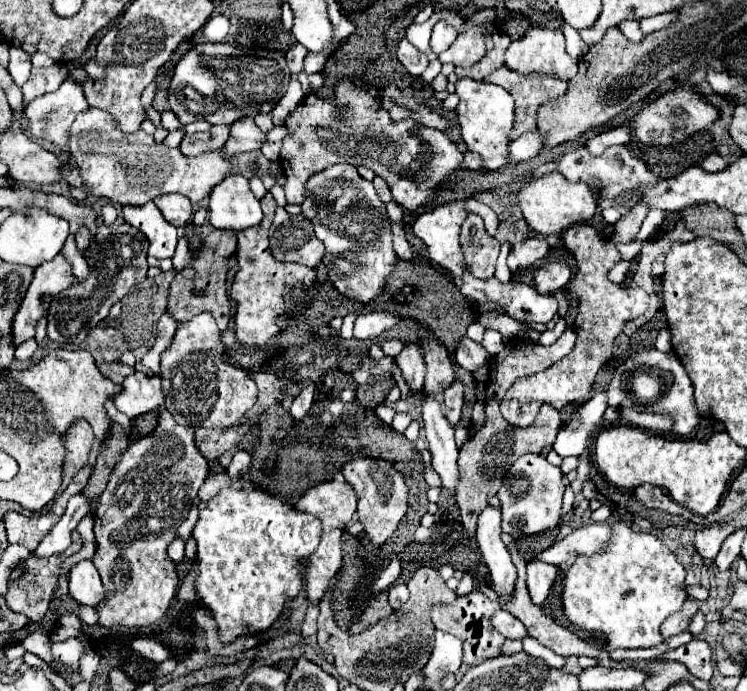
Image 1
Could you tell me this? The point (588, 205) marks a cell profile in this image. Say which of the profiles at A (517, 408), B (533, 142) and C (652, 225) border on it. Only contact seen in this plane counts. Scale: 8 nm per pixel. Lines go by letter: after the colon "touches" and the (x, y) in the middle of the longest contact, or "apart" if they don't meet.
A: touches (574, 224)
B: apart
C: apart

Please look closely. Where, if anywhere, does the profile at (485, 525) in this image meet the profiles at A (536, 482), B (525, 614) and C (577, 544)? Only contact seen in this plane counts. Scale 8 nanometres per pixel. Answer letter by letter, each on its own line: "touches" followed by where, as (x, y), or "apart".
A: touches (501, 520)
B: touches (516, 574)
C: apart

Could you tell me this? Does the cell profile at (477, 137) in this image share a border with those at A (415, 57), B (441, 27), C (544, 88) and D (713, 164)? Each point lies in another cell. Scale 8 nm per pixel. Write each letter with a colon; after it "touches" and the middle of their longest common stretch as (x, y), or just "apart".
A: apart
B: apart
C: touches (514, 103)
D: apart

